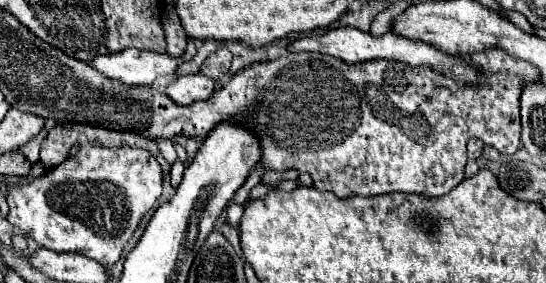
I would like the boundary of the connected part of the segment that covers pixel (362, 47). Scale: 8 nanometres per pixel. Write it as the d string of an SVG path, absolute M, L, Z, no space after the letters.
M342 26L342 28L334 28L334 30L328 30L328 32L322 32L322 34L310 34L310 36L302 36L302 38L296 38L292 40L288 46L286 46L290 52L300 52L300 50L306 50L306 52L322 52L322 54L330 54L330 56L336 56L336 58L342 58L344 62L348 64L356 64L356 62L364 62L364 60L374 60L374 58L392 58L392 60L400 60L408 66L420 66L420 64L428 64L430 68L450 76L450 78L456 78L456 80L462 80L462 82L474 82L480 78L480 70L478 68L470 68L468 64L462 64L458 62L456 58L424 44L424 42L414 42L414 40L406 40L394 32L386 32L384 36L372 36L370 32L362 32L358 28L350 28L350 26Z

